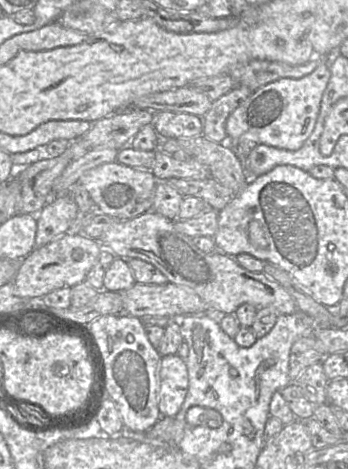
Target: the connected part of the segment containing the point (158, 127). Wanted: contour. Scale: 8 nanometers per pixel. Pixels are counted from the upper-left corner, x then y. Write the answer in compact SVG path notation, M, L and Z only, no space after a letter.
M157 111L151 125L163 139L194 137L203 133L203 117L188 113Z

